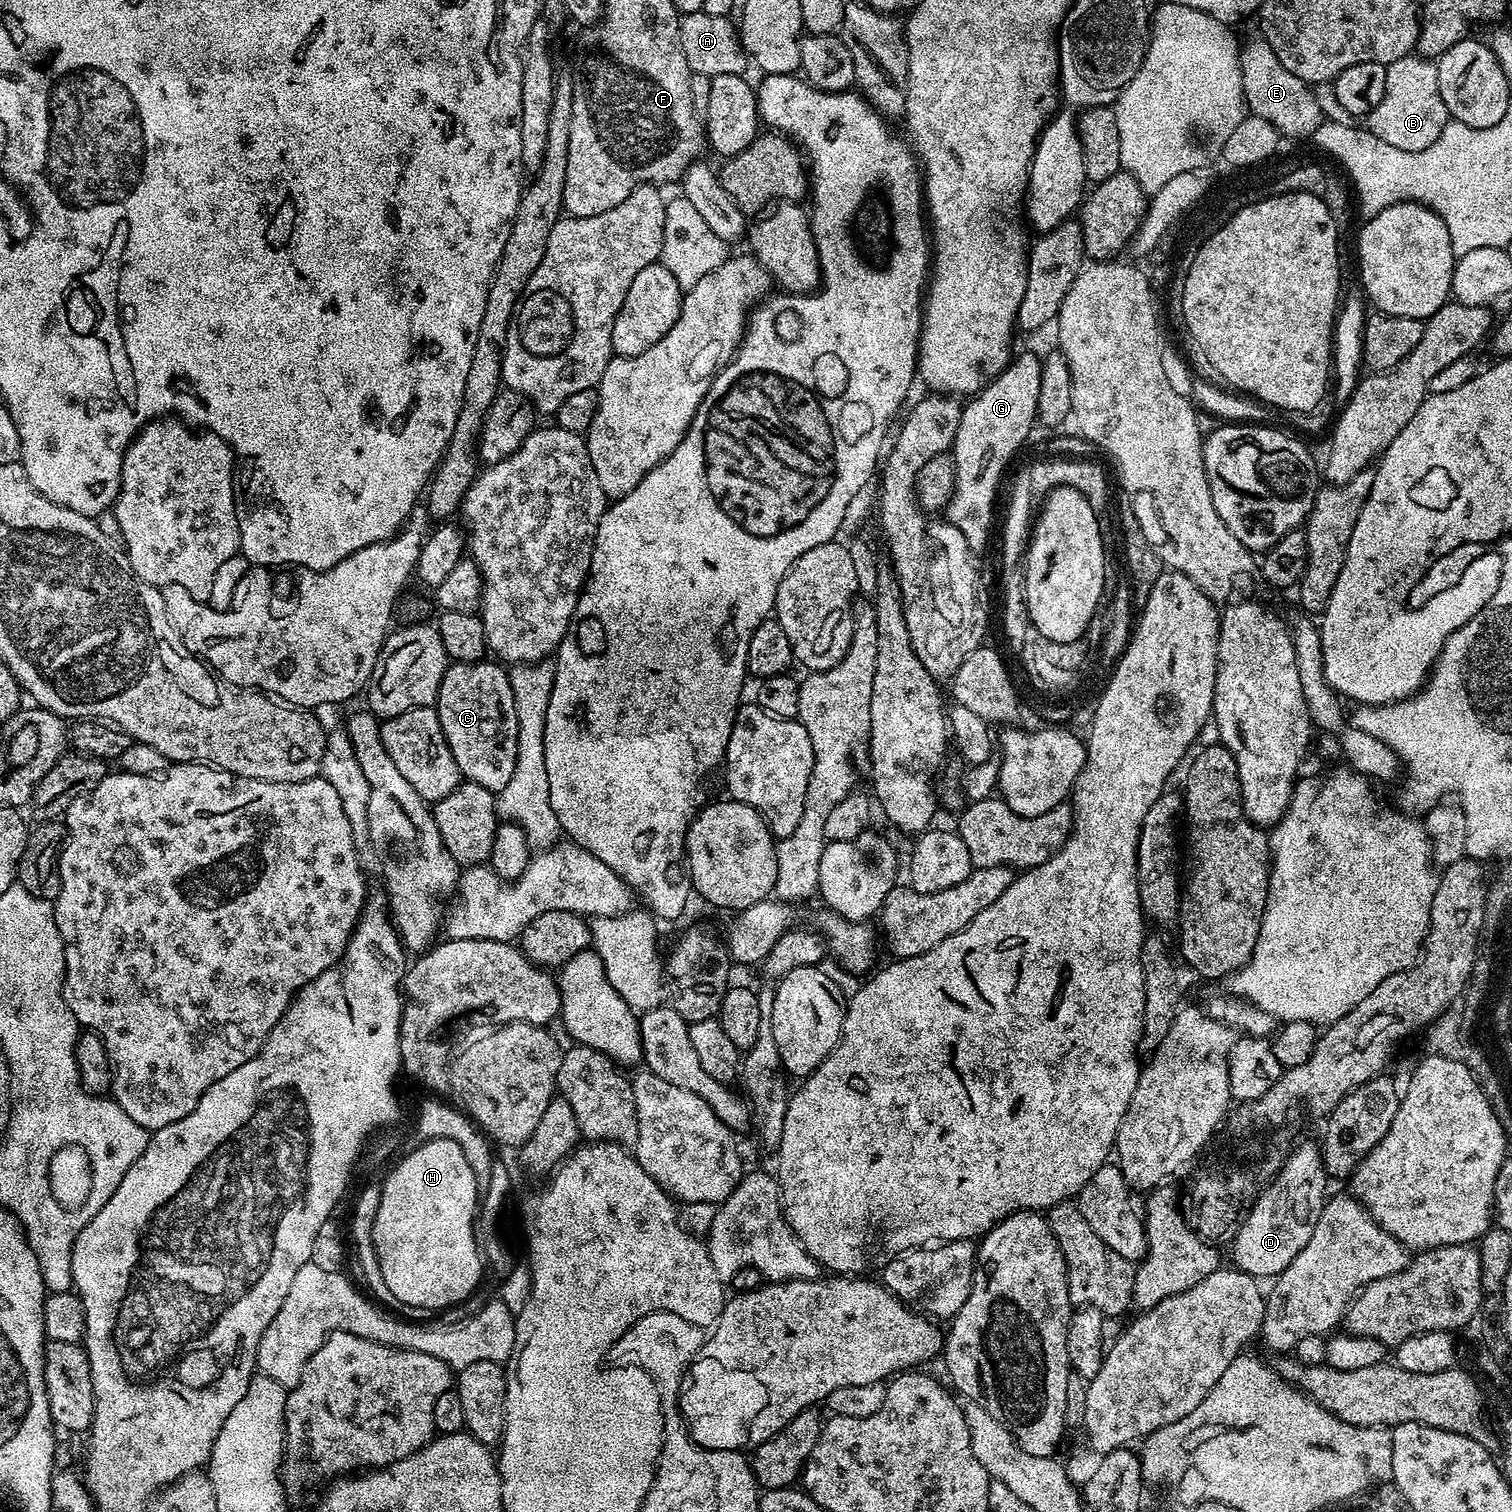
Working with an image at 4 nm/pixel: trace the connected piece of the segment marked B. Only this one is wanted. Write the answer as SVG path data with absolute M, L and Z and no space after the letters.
M1413 54L1388 64L1386 70L1386 93L1378 106L1368 113L1366 127L1382 142L1398 150L1417 153L1437 141L1450 119L1438 90L1437 66L1431 59Z

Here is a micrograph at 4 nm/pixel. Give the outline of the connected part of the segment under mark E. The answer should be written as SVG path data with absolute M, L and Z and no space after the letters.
M1253 36L1243 41L1239 55L1247 111L1256 117L1265 118L1287 139L1311 137L1314 130L1324 122L1311 87L1282 66L1262 36Z

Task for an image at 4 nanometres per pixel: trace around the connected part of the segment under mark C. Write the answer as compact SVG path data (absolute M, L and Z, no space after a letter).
M449 663L434 707L461 777L500 793L514 775L518 758L518 717L509 673L499 663L488 663Z

